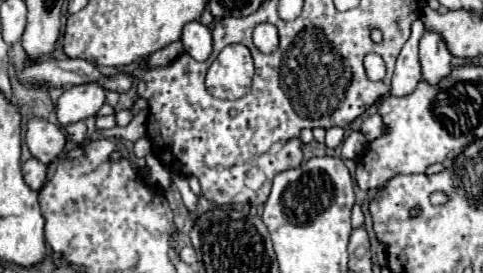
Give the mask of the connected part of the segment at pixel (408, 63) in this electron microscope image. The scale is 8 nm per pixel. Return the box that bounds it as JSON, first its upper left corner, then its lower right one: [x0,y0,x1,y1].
[391,17,425,95]

